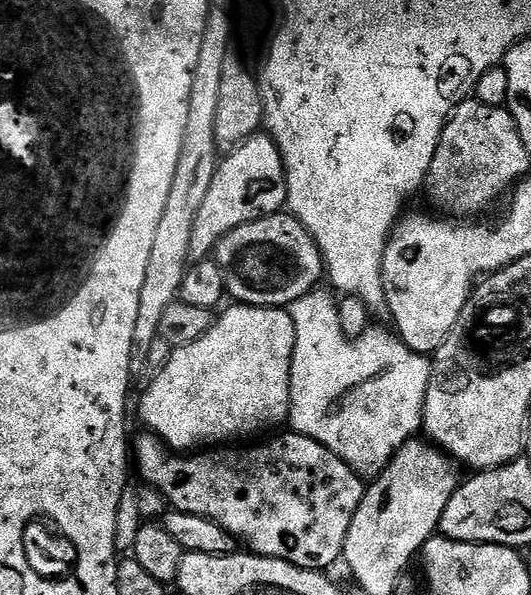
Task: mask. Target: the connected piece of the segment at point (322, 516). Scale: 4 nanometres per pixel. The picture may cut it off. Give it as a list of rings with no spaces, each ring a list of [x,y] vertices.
[[[143,433],[144,435],[135,436],[134,439],[134,467],[140,470],[140,475],[147,486],[152,487],[155,491],[159,491],[168,501],[169,508],[173,511],[181,511],[182,513],[194,513],[198,517],[206,517],[210,521],[214,521],[214,525],[222,525],[222,529],[226,529],[226,533],[230,533],[232,538],[244,543],[249,552],[262,557],[270,557],[271,559],[281,559],[290,565],[298,565],[302,569],[310,569],[311,571],[327,572],[328,567],[332,567],[337,562],[341,562],[344,554],[344,546],[346,545],[346,533],[350,533],[350,521],[354,521],[354,513],[358,513],[358,505],[362,501],[366,490],[365,480],[353,473],[350,465],[346,465],[346,461],[342,461],[342,457],[338,457],[330,449],[326,449],[326,445],[322,445],[318,441],[314,441],[305,435],[295,433],[287,433],[288,435],[280,435],[277,439],[272,439],[269,443],[264,443],[261,447],[244,447],[248,445],[224,445],[219,449],[204,449],[199,453],[173,453],[160,438],[151,433]]]

